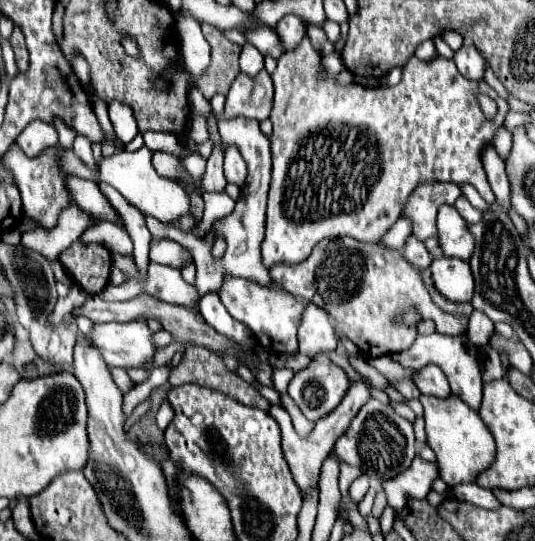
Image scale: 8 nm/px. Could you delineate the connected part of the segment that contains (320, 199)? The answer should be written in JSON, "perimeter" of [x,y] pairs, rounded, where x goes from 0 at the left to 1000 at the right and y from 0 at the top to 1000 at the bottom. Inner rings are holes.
{"perimeter":[[[574,65],[566,68],[566,76],[559,79],[555,91],[548,91],[548,98],[533,98],[529,105],[521,105],[521,120],[514,128],[510,142],[510,157],[514,157],[514,187],[510,187],[510,205],[507,205],[507,227],[510,227],[510,246],[503,253],[507,261],[507,290],[510,290],[510,312],[507,312],[507,346],[503,346],[503,383],[499,383],[499,427],[495,427],[495,442],[492,442],[492,486],[495,494],[510,494],[521,482],[533,486],[563,486],[570,482],[585,457],[600,445],[600,442],[630,442],[641,434],[652,434],[667,445],[682,445],[682,449],[708,449],[712,438],[720,434],[720,427],[750,401],[753,379],[761,372],[761,364],[768,360],[768,353],[791,338],[791,335],[847,335],[847,338],[877,338],[884,342],[895,360],[910,372],[910,375],[925,375],[925,360],[914,346],[910,323],[903,316],[899,305],[899,272],[921,261],[921,246],[925,238],[940,227],[944,213],[948,213],[948,187],[936,183],[925,165],[918,165],[907,150],[888,153],[877,150],[869,142],[862,142],[862,135],[854,131],[850,116],[828,105],[817,105],[813,113],[783,113],[779,105],[768,105],[768,113],[757,120],[753,128],[753,146],[746,157],[738,161],[679,161],[679,157],[637,157],[626,142],[607,142],[600,139],[600,105],[596,98],[589,98],[589,91],[581,91],[581,76],[574,76]],[[892,176],[910,176],[929,190],[929,209],[914,220],[907,216],[907,209],[899,205],[899,194],[892,187]]]}

